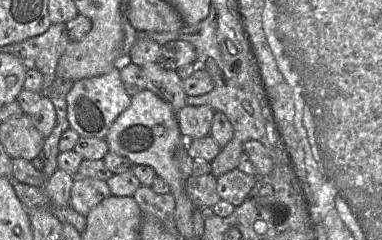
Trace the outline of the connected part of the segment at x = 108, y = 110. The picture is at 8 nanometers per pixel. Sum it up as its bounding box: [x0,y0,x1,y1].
[66,67,131,139]

